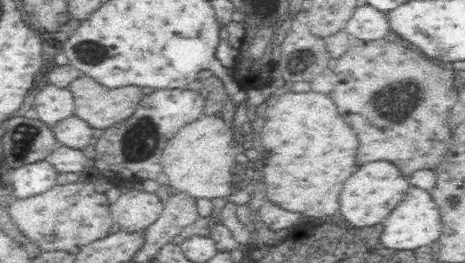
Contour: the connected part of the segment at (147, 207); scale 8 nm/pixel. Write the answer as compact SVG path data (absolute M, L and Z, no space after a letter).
M128 186L109 209L118 230L133 233L156 222L163 209L163 201L157 193L142 192Z

